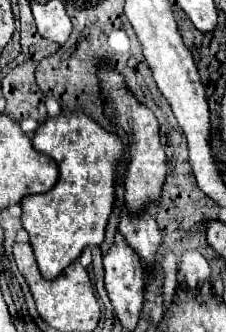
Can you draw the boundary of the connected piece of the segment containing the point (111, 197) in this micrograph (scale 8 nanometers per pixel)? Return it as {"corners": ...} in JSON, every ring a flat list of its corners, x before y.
{"corners":[[81,108,47,116,33,134,33,146,57,162,59,180,49,192,21,200,21,220,29,232,29,242,43,278,53,280,63,268,75,262,87,246,99,246,105,240,105,228,115,208,115,172,125,150,119,134,105,130]]}

